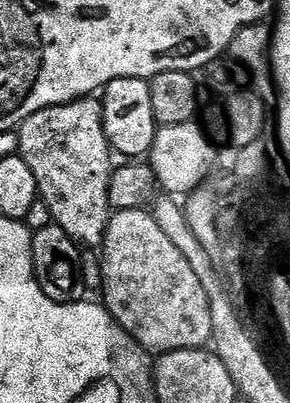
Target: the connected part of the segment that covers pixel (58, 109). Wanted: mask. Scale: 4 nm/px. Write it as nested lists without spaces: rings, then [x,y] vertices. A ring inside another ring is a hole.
[[[86,97],[40,110],[24,120],[17,133],[20,157],[35,174],[38,194],[48,204],[54,224],[85,247],[104,242],[113,214],[113,151],[102,125],[102,102],[95,100]]]

